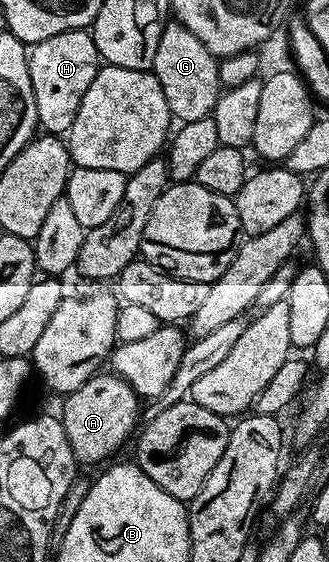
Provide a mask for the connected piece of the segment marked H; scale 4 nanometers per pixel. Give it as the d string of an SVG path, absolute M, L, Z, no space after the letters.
M75 28L54 38L31 45L27 61L32 87L32 104L36 108L35 123L40 124L45 133L66 134L71 130L82 97L90 90L90 82L98 75L102 61L98 46L94 46L91 31Z

